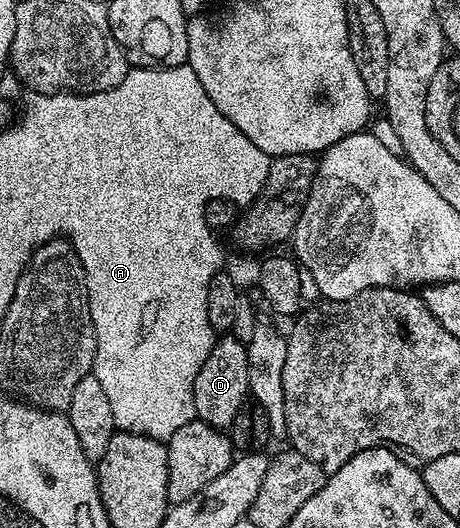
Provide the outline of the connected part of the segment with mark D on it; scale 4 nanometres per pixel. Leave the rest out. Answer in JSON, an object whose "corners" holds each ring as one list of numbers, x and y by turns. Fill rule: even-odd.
{"corners":[[224,334,213,343,206,362,194,378,194,406,196,419,211,428,231,429,240,408,249,399,248,390,248,346,231,334]]}

